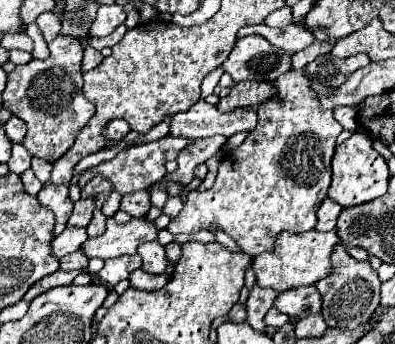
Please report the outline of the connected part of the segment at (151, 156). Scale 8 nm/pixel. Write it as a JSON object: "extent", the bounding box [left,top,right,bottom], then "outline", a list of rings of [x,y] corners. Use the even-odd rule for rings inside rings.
{"extent":[78,136,190,194],"outline":[[[164,136],[156,142],[148,142],[148,144],[142,144],[142,146],[136,146],[136,148],[126,148],[122,150],[116,158],[112,160],[106,160],[90,170],[86,170],[80,180],[78,180],[78,186],[84,188],[92,178],[96,176],[102,176],[106,178],[120,194],[132,194],[132,192],[138,192],[138,190],[146,190],[150,188],[152,184],[160,182],[164,176],[166,176],[166,162],[170,160],[176,160],[180,150],[190,144],[190,140],[182,140],[182,138],[174,138],[174,136]]]}

